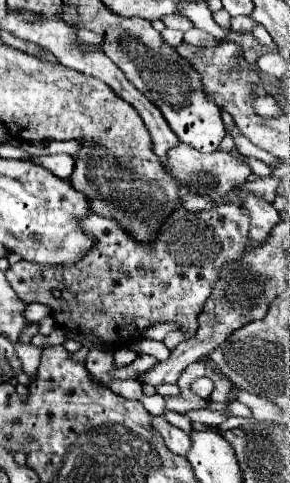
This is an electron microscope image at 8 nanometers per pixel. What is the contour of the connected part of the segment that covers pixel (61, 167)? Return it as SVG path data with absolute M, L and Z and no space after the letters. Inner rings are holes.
M41 155L41 157L29 157L35 165L43 165L53 175L67 179L73 171L73 161L69 155Z

